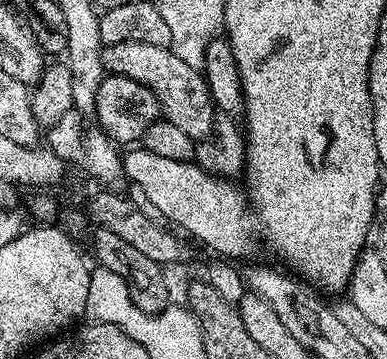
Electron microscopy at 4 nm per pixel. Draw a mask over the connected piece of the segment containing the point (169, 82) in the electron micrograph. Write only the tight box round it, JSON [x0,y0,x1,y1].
[102,42,216,140]

